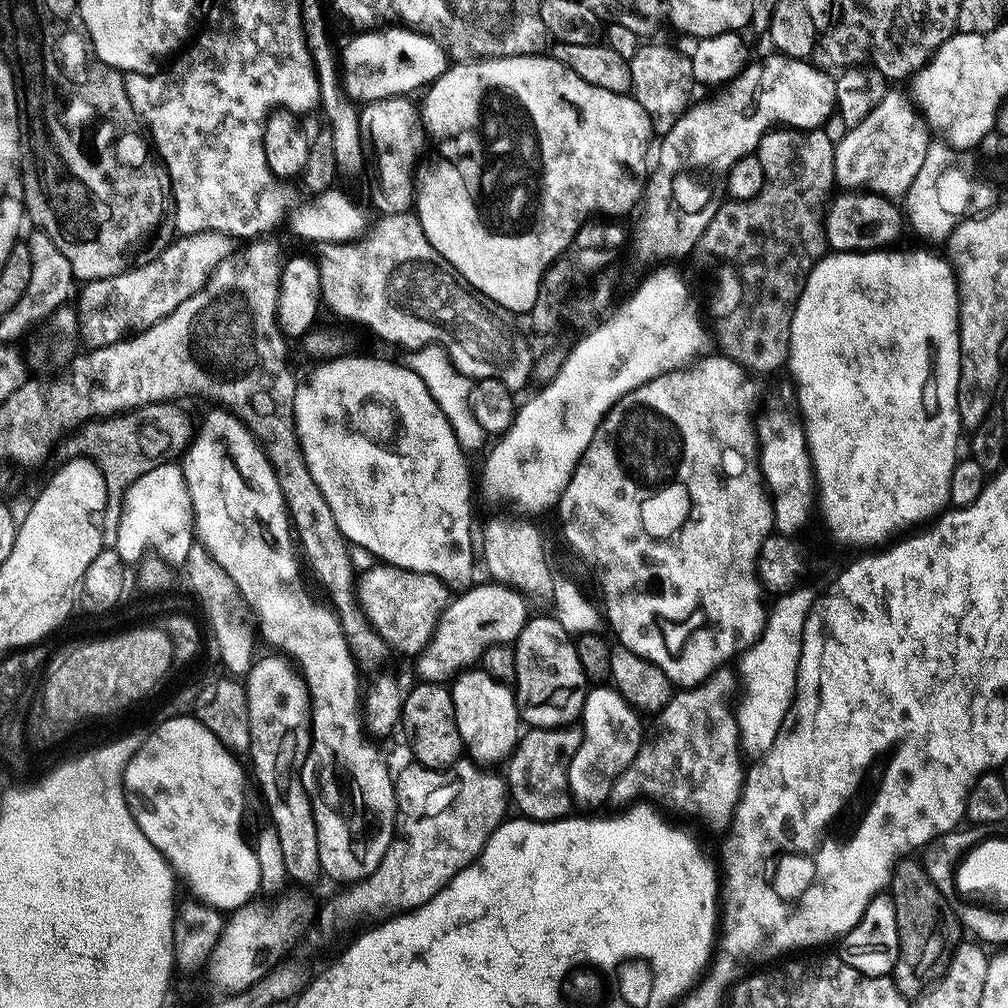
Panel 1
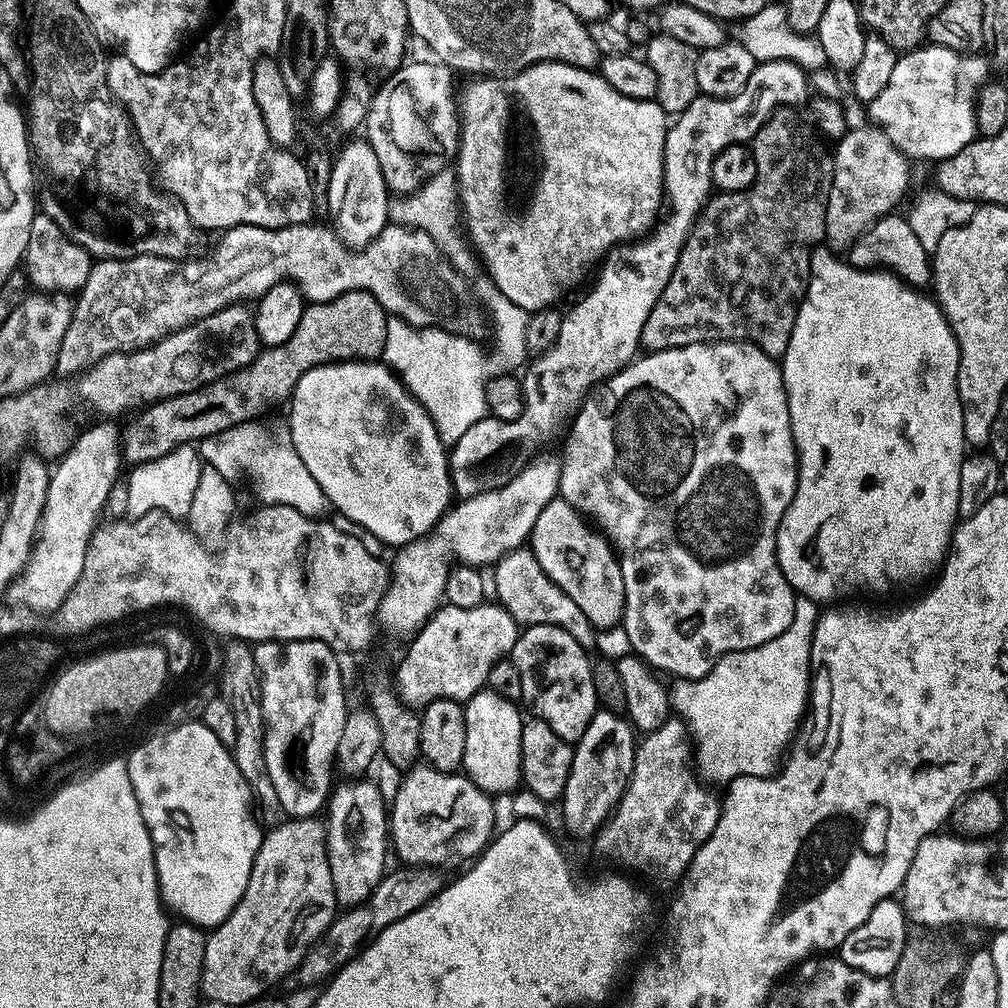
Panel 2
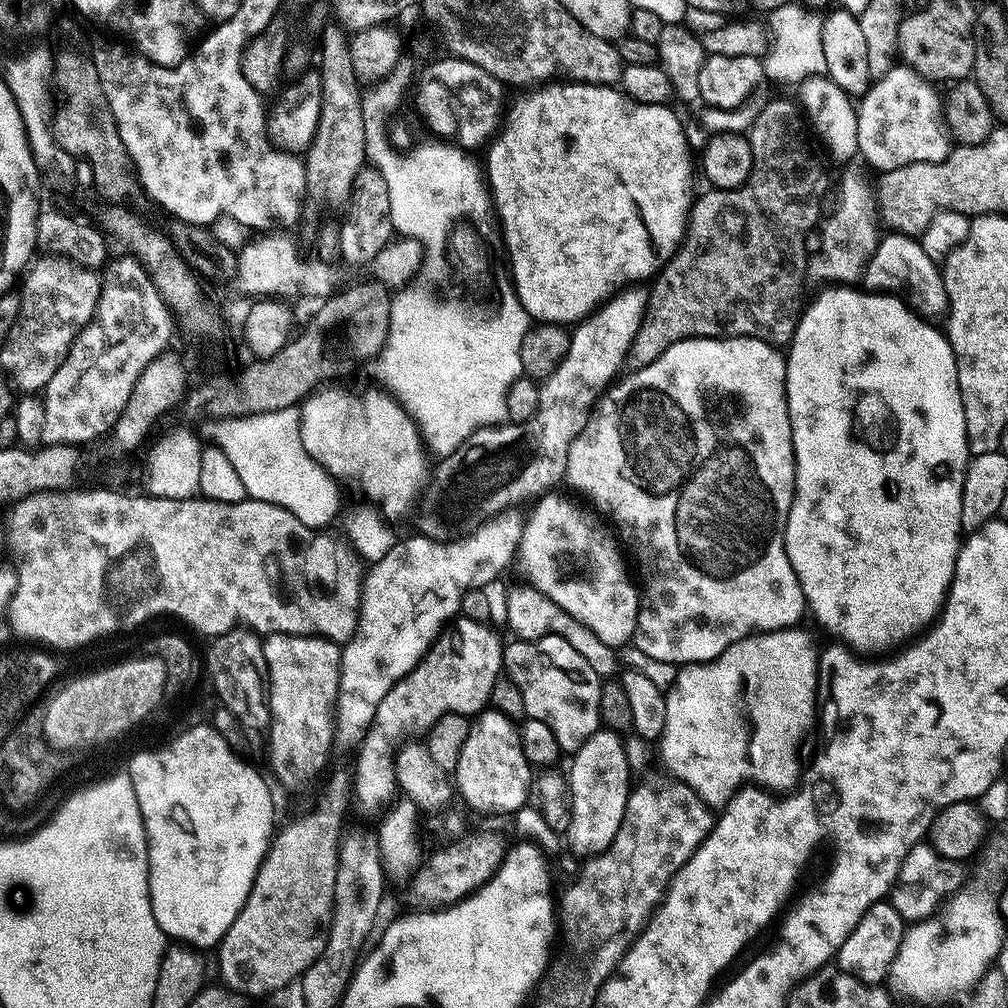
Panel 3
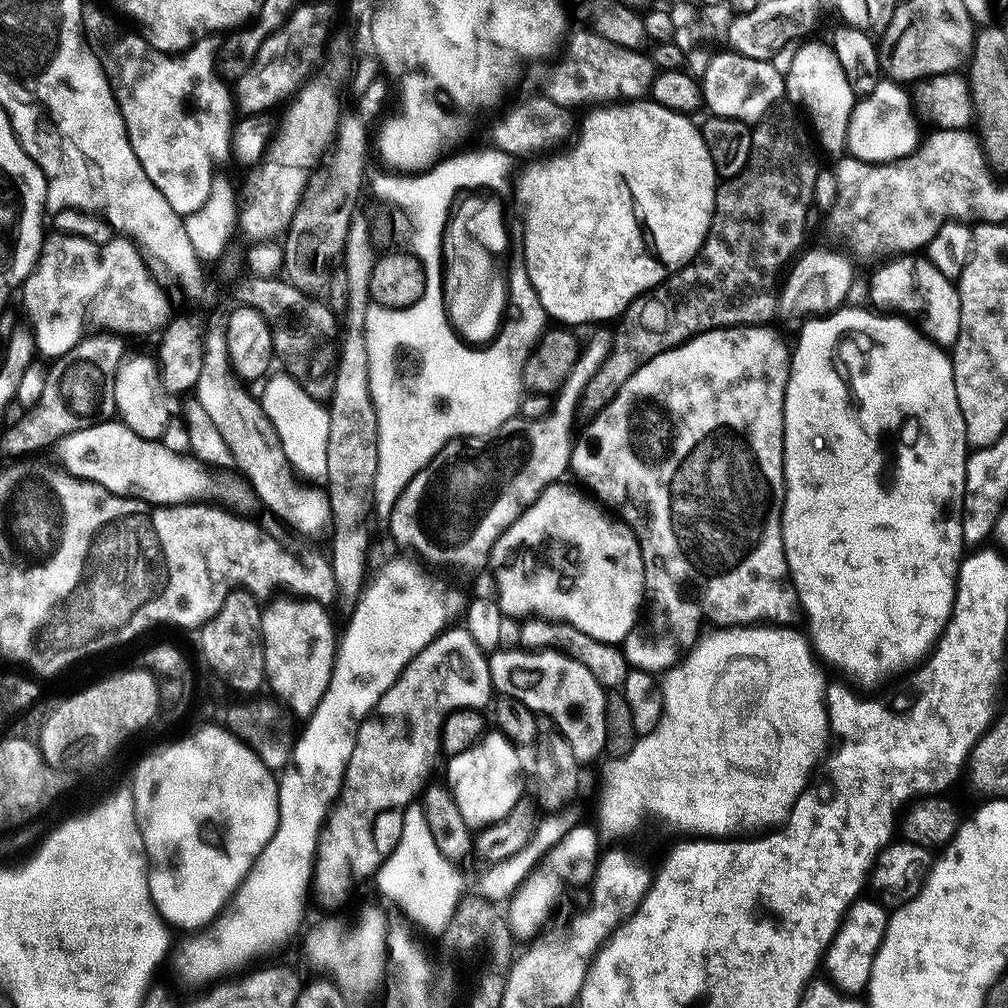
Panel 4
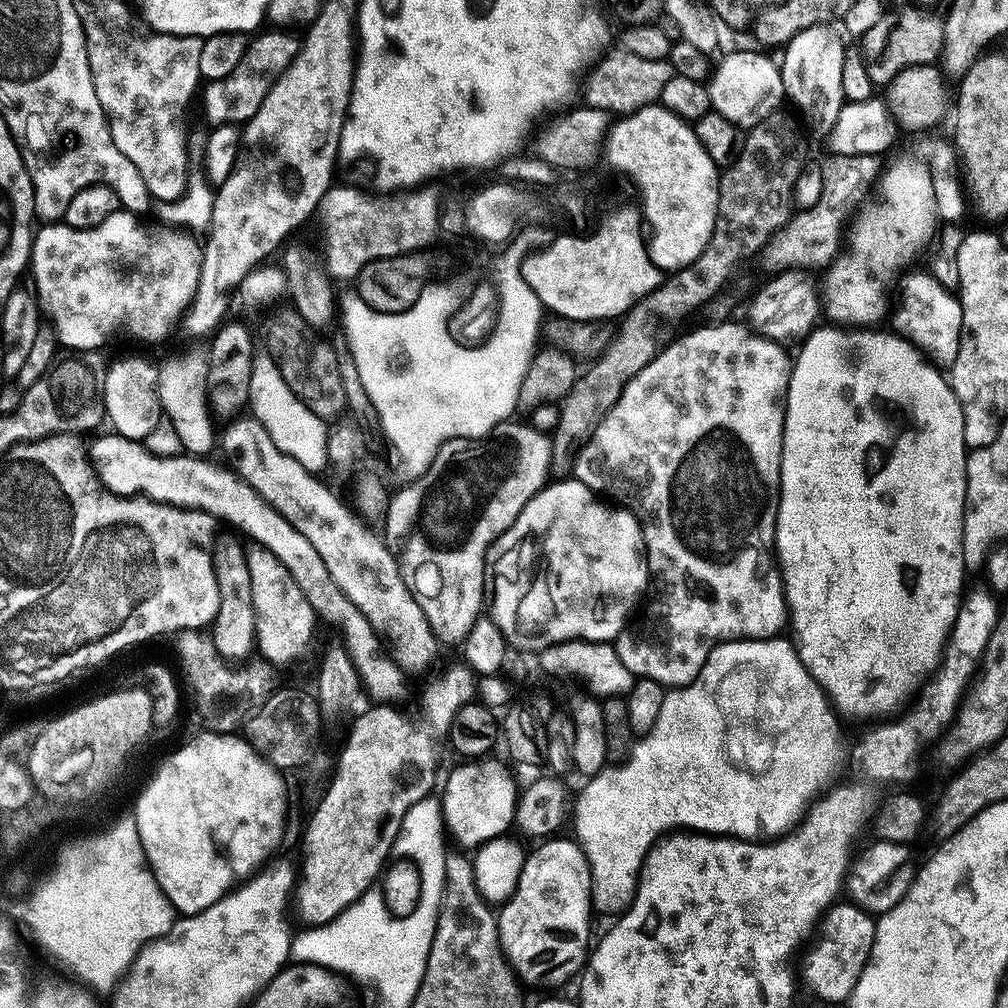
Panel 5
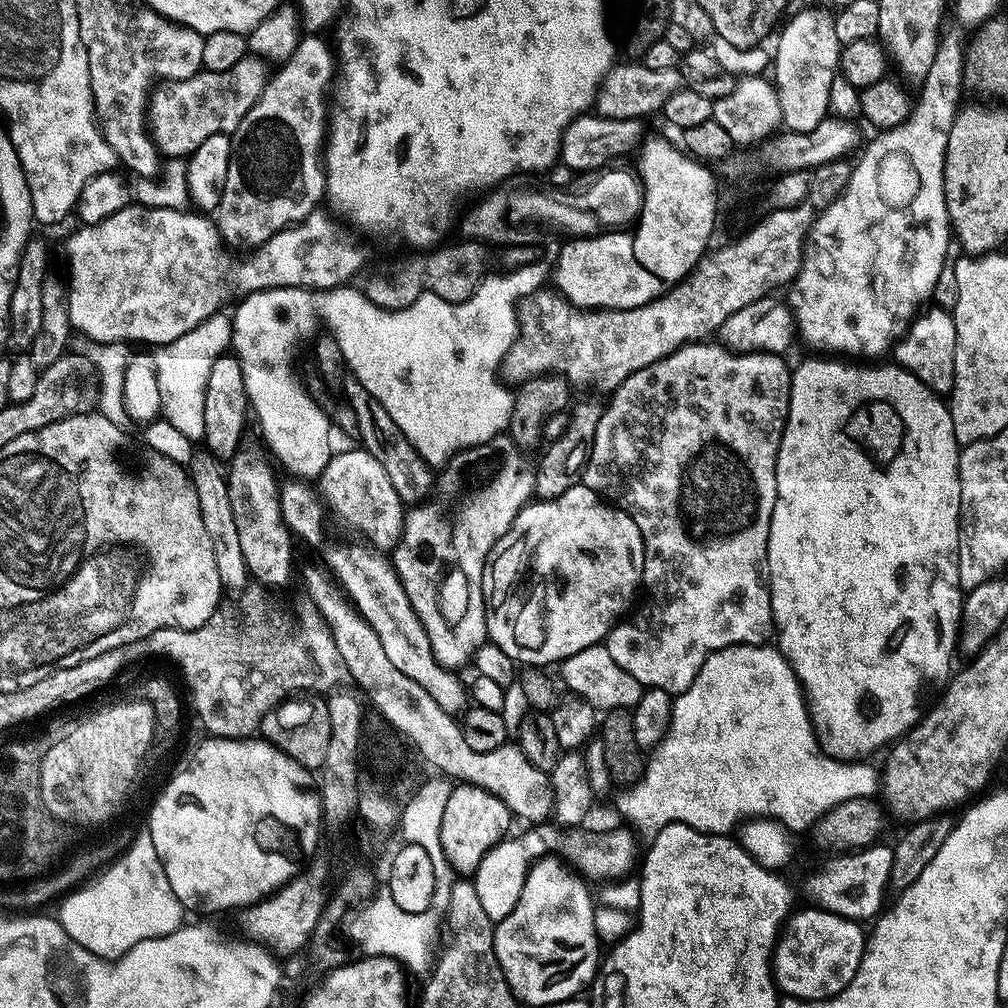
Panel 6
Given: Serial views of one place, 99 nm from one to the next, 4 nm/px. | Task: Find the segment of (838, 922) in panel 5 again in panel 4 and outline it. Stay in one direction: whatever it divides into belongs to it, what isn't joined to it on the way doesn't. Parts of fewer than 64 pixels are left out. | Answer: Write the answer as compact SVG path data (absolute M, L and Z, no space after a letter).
M861 898L855 900L848 908L848 914L840 923L836 937L824 953L823 971L827 979L837 988L849 994L860 994L865 991L870 982L870 970L874 966L874 958L882 946L882 940L888 926L889 909L884 909L876 900Z

